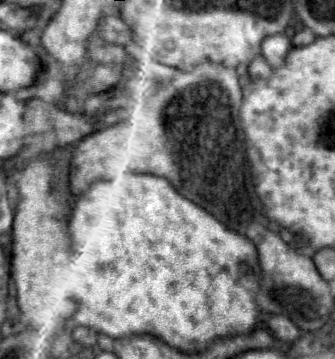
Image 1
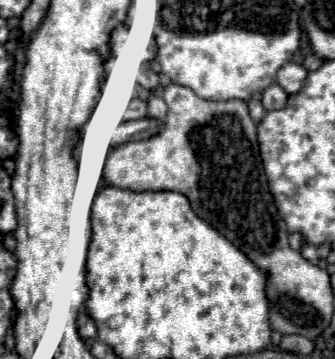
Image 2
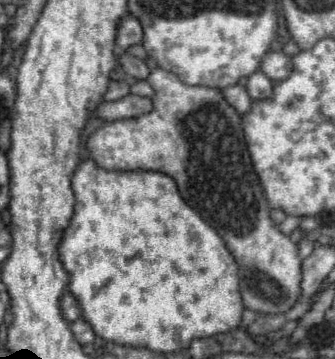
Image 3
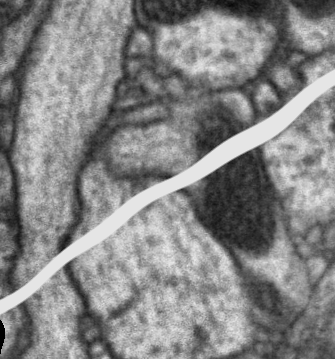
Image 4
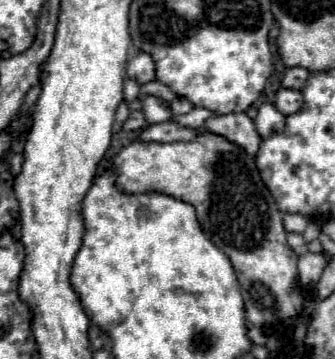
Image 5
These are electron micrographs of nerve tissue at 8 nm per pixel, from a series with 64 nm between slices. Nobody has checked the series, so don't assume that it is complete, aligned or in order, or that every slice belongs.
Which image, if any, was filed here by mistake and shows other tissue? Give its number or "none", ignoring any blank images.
none

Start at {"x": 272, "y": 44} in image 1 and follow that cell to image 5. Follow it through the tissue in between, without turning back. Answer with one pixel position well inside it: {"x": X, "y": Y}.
{"x": 288, "y": 102}

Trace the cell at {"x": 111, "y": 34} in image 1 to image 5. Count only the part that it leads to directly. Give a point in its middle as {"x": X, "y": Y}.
{"x": 142, "y": 70}

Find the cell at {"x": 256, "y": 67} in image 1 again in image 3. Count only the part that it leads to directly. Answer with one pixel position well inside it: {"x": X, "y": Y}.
{"x": 260, "y": 88}

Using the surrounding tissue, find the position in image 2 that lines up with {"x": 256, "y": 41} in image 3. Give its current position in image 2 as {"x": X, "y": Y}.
{"x": 274, "y": 57}

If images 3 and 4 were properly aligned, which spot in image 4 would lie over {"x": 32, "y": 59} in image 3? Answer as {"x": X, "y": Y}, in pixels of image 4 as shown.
{"x": 34, "y": 61}

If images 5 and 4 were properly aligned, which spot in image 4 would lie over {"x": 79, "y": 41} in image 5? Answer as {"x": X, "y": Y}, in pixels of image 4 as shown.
{"x": 82, "y": 13}

